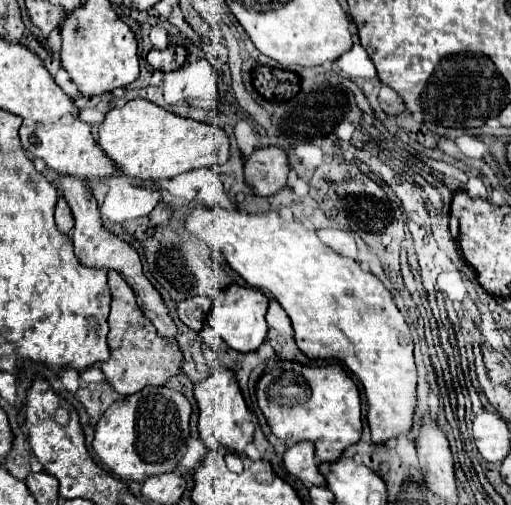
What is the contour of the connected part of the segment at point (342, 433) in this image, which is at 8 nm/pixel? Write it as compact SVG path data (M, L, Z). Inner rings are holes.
M295 361L271 363L257 383L257 403L273 435L285 443L295 443L285 451L283 465L305 483L325 485L325 477L321 477L317 469L317 459L329 463L337 461L347 447L361 439L359 389L339 363L323 363L321 367L307 367Z

